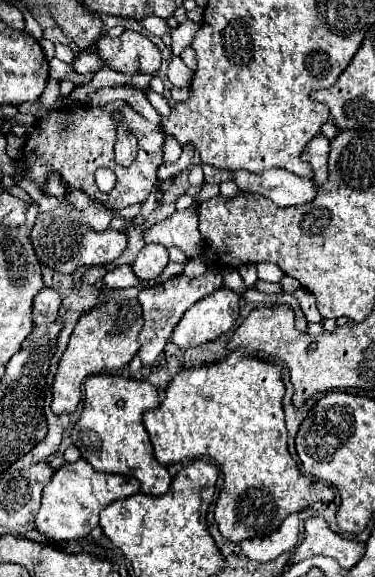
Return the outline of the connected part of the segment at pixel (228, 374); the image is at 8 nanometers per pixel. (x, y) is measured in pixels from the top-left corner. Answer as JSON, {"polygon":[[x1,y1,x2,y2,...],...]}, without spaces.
{"polygon":[[234,351,232,355,228,355,226,361,214,365,184,367,168,383,166,397,158,405,158,409,144,413,144,427,154,445,154,457,162,465,200,457,208,457,220,465,224,473,224,483,218,493,214,517,220,533,228,541,238,543,252,537,268,537,290,513,302,511,314,501,334,501,334,491,322,483,312,483,310,479,306,479,288,453,282,411,284,383,280,371,280,365,270,365,258,357]]}

